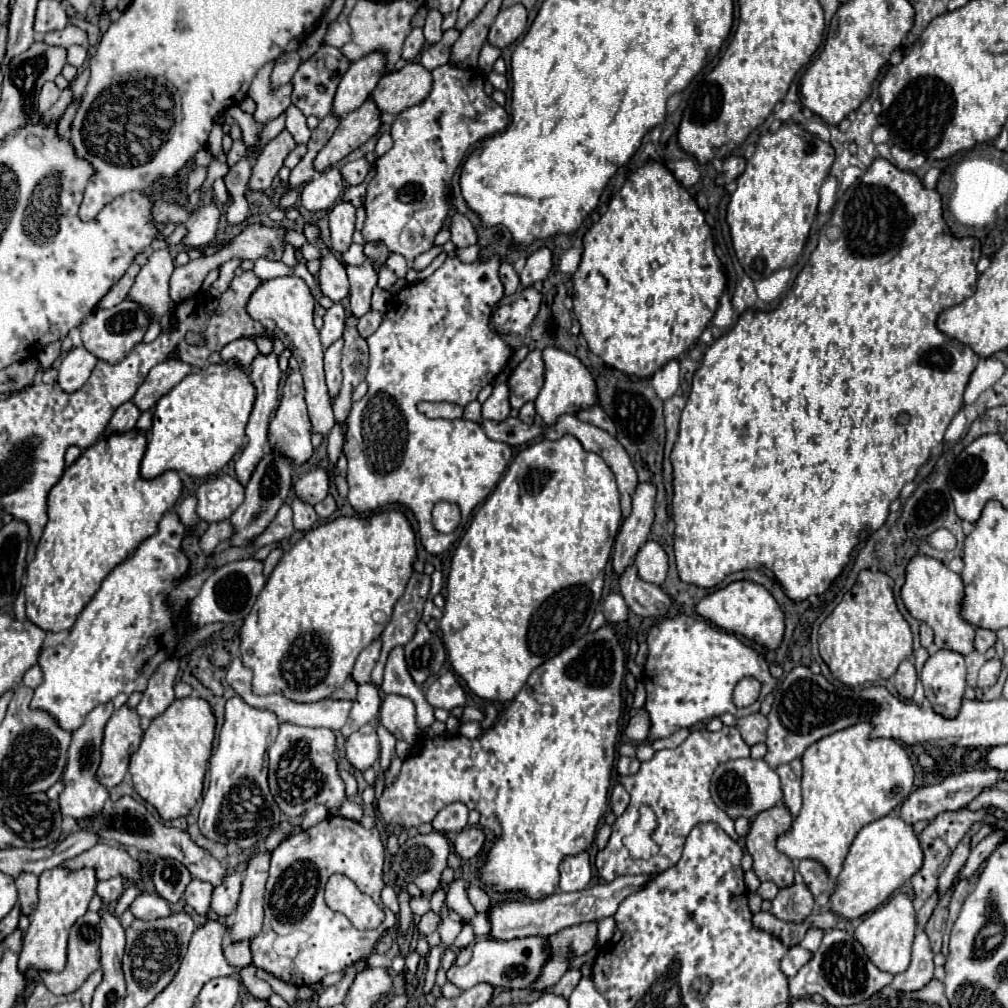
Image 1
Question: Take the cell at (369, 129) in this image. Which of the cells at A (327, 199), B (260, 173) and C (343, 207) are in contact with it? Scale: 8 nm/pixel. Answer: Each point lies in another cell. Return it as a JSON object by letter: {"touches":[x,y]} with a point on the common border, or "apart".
{"A":{"touches":[327,168]},"B":"apart","C":"apart"}

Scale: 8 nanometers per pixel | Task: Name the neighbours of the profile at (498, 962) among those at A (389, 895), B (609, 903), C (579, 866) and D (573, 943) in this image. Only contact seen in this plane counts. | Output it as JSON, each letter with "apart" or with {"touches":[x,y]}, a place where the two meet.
{"A":"apart","B":{"touches":[516,938]},"C":"apart","D":{"touches":[542,963]}}

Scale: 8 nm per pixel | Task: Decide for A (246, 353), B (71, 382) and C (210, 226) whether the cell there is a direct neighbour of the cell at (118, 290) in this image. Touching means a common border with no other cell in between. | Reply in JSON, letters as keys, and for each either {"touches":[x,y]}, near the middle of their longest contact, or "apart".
{"A":"apart","B":"apart","C":"apart"}

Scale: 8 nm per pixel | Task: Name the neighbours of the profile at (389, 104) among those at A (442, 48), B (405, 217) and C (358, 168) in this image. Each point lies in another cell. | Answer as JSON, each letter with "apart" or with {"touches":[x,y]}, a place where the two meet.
{"A":{"touches":[424,66]},"B":{"touches":[421,100]},"C":"apart"}

